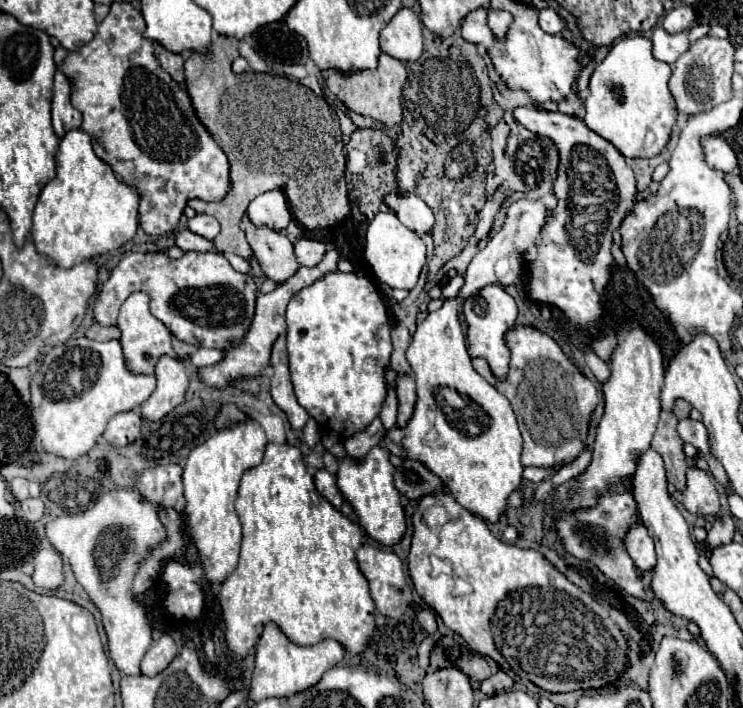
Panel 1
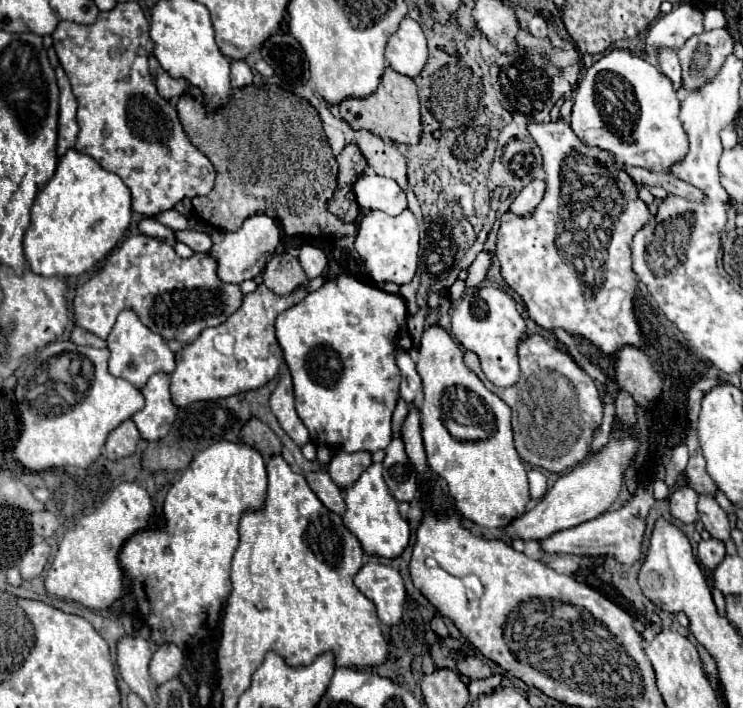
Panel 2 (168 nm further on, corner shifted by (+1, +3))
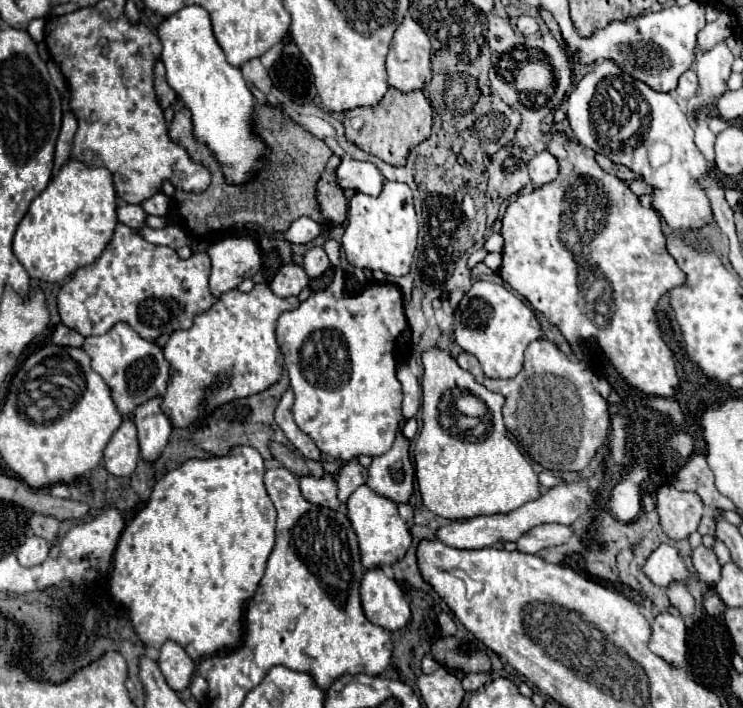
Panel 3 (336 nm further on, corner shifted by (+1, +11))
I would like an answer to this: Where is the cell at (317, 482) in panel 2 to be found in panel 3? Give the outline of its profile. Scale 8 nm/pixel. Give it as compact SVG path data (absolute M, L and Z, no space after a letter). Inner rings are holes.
M328 475L320 477L320 479L302 477L300 489L302 489L302 497L306 497L306 501L334 509L334 511L340 509L340 501L336 497L336 481L332 477L328 477Z

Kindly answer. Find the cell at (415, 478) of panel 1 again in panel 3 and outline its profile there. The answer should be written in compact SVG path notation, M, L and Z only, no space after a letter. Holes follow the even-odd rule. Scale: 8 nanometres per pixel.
M398 433L392 449L372 459L368 467L368 487L394 503L408 503L414 489L414 465L408 457L408 445L410 441Z

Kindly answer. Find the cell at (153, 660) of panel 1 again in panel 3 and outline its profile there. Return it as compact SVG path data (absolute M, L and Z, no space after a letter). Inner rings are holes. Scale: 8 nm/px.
M166 641L162 645L160 657L158 657L158 667L174 691L184 691L190 683L188 679L192 679L192 673L194 673L192 659L174 641Z

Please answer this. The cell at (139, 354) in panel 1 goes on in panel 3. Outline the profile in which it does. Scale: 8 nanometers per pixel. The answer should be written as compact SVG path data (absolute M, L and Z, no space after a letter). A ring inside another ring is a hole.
M116 323L106 335L86 337L82 351L90 357L90 367L106 381L122 417L132 417L138 405L144 405L154 397L164 397L170 365L164 359L162 349L156 343L142 339L130 325Z

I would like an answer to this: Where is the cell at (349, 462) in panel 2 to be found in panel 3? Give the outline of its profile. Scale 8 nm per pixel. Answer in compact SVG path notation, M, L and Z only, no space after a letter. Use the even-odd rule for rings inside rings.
M356 459L348 461L342 465L340 473L338 473L338 501L346 505L348 497L360 487L364 485L368 479L368 471L356 463Z

